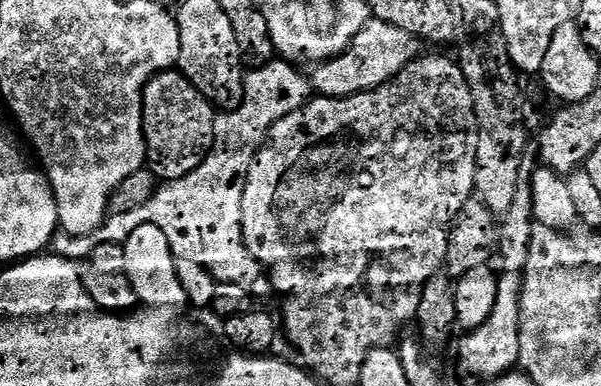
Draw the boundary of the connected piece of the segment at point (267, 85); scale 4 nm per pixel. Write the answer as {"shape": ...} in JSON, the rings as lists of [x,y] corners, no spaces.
{"shape":[[[274,60],[265,66],[258,66],[250,69],[245,75],[245,96],[241,103],[224,112],[218,113],[215,117],[215,140],[213,148],[203,164],[195,168],[187,176],[183,176],[174,182],[167,182],[158,185],[156,192],[147,199],[141,206],[131,208],[131,212],[122,214],[109,214],[105,223],[95,232],[90,234],[75,235],[69,234],[63,229],[58,229],[57,233],[50,239],[47,250],[52,257],[73,260],[81,258],[87,260],[95,246],[107,244],[108,242],[128,243],[135,231],[143,228],[143,224],[155,224],[157,234],[165,237],[165,242],[169,245],[168,253],[177,260],[191,260],[195,264],[200,264],[202,268],[207,268],[216,283],[226,282],[227,284],[239,284],[240,286],[256,287],[257,281],[262,281],[263,268],[251,256],[251,252],[246,248],[243,240],[243,228],[241,227],[241,217],[243,216],[243,192],[245,191],[245,176],[249,172],[253,161],[257,159],[257,151],[265,145],[269,137],[269,129],[283,116],[295,112],[299,107],[305,105],[311,98],[310,81],[300,74],[296,65],[284,60]]]}

